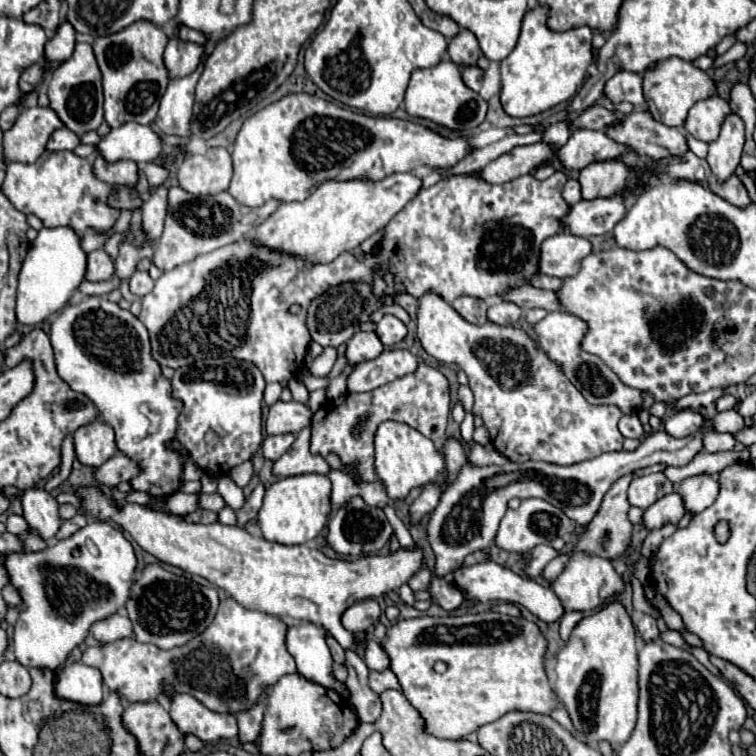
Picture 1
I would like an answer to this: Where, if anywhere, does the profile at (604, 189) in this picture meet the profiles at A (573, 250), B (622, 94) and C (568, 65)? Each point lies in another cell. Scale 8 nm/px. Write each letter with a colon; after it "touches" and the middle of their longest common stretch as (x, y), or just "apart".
A: apart
B: apart
C: apart

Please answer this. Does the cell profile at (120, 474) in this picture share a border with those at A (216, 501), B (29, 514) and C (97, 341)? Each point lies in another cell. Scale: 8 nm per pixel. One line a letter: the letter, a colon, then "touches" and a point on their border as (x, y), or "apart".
A: apart
B: apart
C: touches (132, 459)

